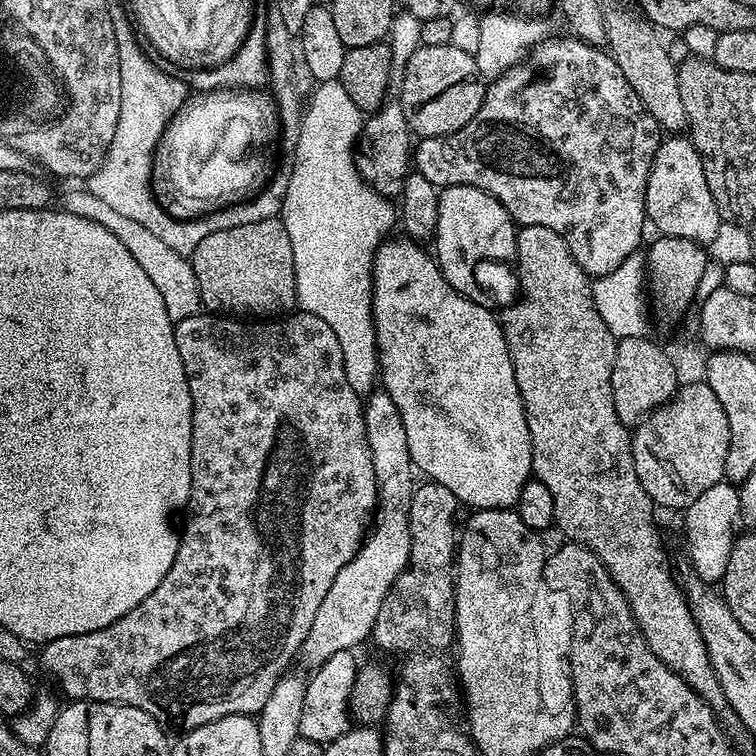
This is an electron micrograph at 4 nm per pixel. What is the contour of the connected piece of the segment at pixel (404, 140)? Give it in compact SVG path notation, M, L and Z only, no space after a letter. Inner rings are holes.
M385 102L379 108L376 109L375 113L369 115L367 119L364 121L364 127L360 133L360 138L358 141L358 147L355 149L354 155L356 158L356 169L360 171L360 176L364 181L367 182L370 187L376 189L376 191L383 194L383 196L387 196L389 198L399 197L400 189L403 185L404 180L408 177L408 173L410 171L410 157L414 152L414 133L411 128L409 128L408 123L406 122L406 114L402 110L402 106L398 102Z

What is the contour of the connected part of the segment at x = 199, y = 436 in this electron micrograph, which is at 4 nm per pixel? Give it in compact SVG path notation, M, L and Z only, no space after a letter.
M303 310L267 322L245 322L228 314L197 314L175 321L174 342L178 346L178 358L182 358L192 403L192 485L183 513L184 529L181 527L178 532L180 541L178 554L174 554L174 564L166 570L166 578L158 582L154 594L134 606L130 614L122 614L118 622L110 622L110 626L102 626L102 630L90 630L90 634L54 638L39 652L41 666L60 683L69 701L97 700L134 706L138 710L146 710L150 718L169 729L191 730L223 716L255 717L262 706L266 706L266 698L270 698L277 680L289 671L288 663L295 656L297 659L303 649L314 614L318 614L318 606L322 606L322 598L326 598L326 590L330 590L334 578L338 578L338 570L354 558L363 544L378 507L378 497L374 462L366 438L362 397L350 387L350 382L346 382L342 346L338 346L338 337L326 322L322 322L322 318Z

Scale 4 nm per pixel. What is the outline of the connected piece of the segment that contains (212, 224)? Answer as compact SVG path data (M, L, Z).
M118 28L114 34L114 42L118 42L118 74L122 74L122 106L118 114L118 126L114 132L112 145L104 156L100 168L94 175L87 177L86 187L90 194L102 198L117 214L123 214L146 230L151 230L161 242L167 242L178 254L191 257L193 250L206 238L206 234L214 234L218 230L234 230L234 226L250 226L250 222L266 222L277 219L286 198L286 186L290 186L292 161L296 158L300 118L302 115L302 96L299 91L286 102L286 108L279 108L280 127L282 129L282 156L278 171L269 179L268 185L256 193L250 200L240 204L231 204L217 212L201 216L199 220L176 220L166 214L152 197L152 155L156 153L158 142L167 130L172 116L184 105L190 90L182 90L183 84L167 80L162 70L152 69L147 60L141 58L138 48L142 45L137 29Z

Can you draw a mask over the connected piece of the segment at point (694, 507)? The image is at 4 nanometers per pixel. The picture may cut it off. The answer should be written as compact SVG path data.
M720 481L700 494L691 506L683 511L682 516L686 548L695 570L693 573L705 583L716 584L723 581L726 565L735 544L734 524L740 516L739 489L729 481Z

